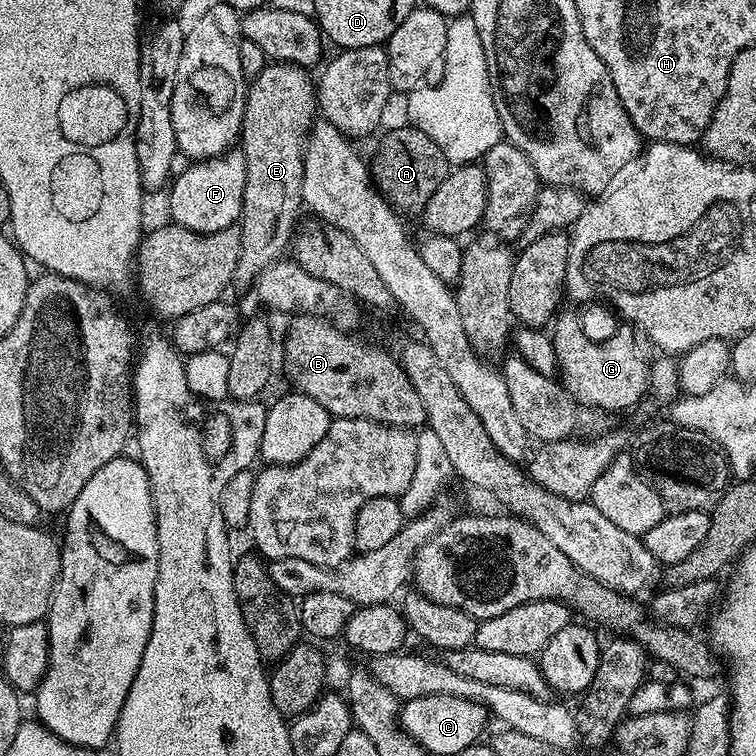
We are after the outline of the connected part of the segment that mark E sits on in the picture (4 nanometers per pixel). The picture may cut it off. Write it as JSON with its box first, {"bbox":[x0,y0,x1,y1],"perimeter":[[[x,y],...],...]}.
{"bbox":[232,62,318,289],"perimeter":[[[279,62],[265,63],[262,74],[258,74],[247,85],[244,98],[244,121],[238,137],[239,151],[246,158],[246,190],[238,227],[240,230],[240,253],[238,266],[234,266],[232,284],[235,287],[251,289],[256,277],[271,264],[276,263],[289,251],[297,231],[296,219],[304,208],[302,194],[302,174],[304,173],[304,144],[308,141],[308,131],[318,116],[316,107],[316,84],[305,69],[296,64]]]}

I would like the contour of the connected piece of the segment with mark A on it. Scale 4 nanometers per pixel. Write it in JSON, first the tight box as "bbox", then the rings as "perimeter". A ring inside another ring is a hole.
{"bbox":[370,126,450,213],"perimeter":[[[411,126],[392,128],[380,140],[376,148],[376,157],[370,160],[373,181],[380,189],[385,200],[393,208],[404,212],[423,213],[426,202],[434,198],[434,190],[442,186],[447,178],[450,165],[446,154],[422,130]],[[404,211],[404,212],[403,212]]]}

